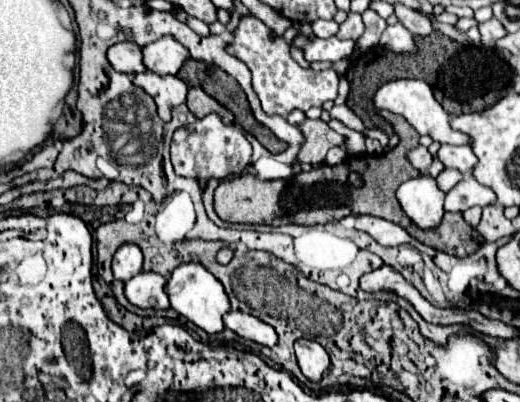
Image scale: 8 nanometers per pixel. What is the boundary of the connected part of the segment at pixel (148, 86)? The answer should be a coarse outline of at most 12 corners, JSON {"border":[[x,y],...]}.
{"border":[[135,74],[133,84],[157,104],[158,116],[172,118],[187,98],[187,84],[177,76]]}

